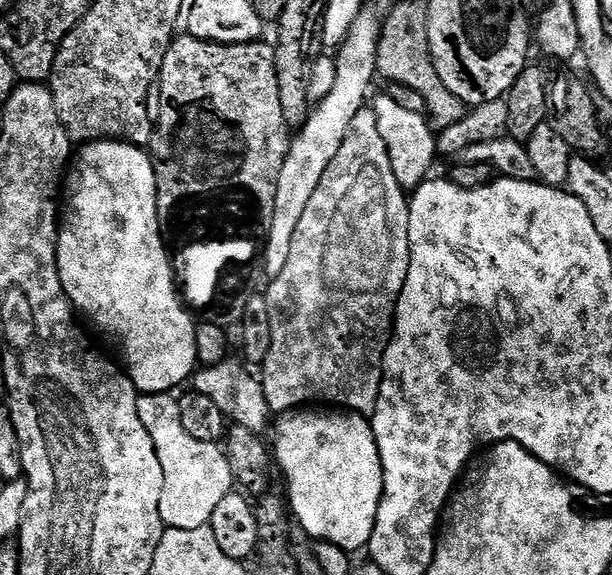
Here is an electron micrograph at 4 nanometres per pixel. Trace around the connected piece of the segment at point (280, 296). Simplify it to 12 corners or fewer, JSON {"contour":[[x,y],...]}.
{"contour":[[359,111],[267,285],[269,412],[371,417],[409,196]]}

